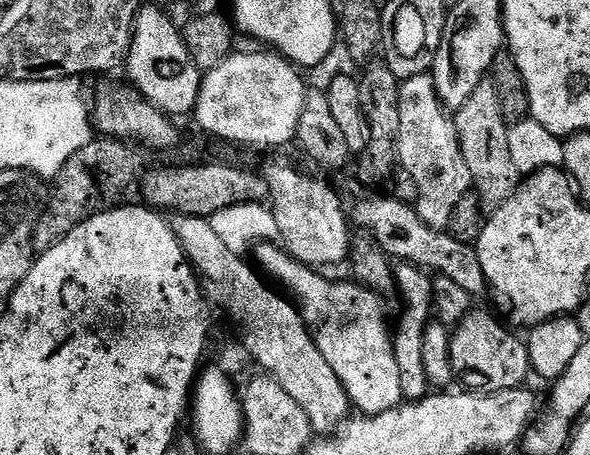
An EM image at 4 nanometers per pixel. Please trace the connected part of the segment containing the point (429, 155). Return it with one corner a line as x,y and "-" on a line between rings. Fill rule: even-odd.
428,73
402,81
396,152
402,173
414,182
413,205
420,220
435,231
446,231
455,206
470,193
474,179
463,159
456,121
438,98

